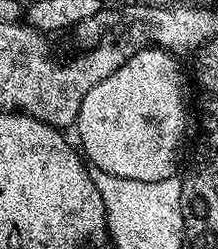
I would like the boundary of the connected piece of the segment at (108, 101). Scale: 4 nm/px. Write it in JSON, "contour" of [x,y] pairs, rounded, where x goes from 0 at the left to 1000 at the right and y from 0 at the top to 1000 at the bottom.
{"contour":[[[688,193],[661,217],[606,213],[482,321],[463,321],[372,402],[372,450],[339,518],[362,522],[372,618],[440,687],[514,699],[523,715],[761,731],[803,683],[821,598],[858,554],[858,378],[839,365],[839,281],[807,221]]]}

